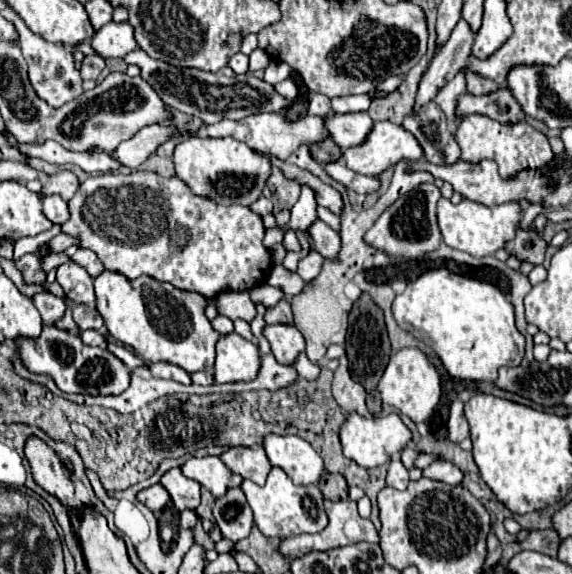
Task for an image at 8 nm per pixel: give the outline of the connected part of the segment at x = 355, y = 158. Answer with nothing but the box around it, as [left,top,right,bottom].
[342,121,424,175]

